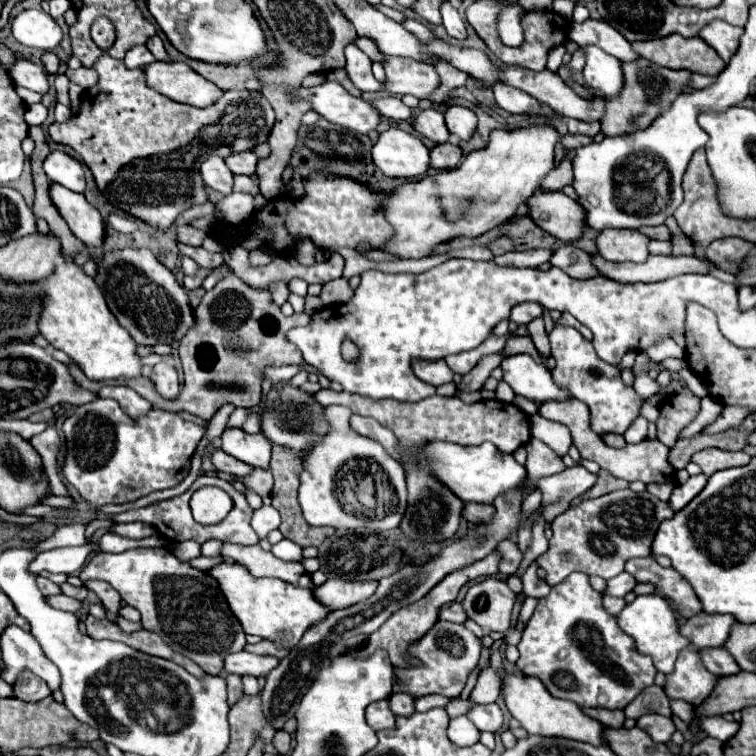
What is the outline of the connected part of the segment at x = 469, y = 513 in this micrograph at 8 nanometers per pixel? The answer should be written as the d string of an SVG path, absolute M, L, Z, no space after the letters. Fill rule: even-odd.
M466 502L462 508L462 516L472 522L472 524L480 524L480 522L488 522L492 518L494 506L492 504L472 504Z

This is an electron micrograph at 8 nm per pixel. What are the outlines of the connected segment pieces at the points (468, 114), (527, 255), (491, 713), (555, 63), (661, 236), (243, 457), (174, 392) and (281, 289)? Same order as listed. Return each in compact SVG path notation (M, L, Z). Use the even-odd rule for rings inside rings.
M448 106L444 112L446 126L460 140L470 140L476 130L476 114L464 106Z
M526 250L526 252L506 252L504 256L494 258L498 266L516 266L516 268L538 268L548 262L552 250Z
M476 704L470 712L468 712L468 718L476 724L478 730L482 732L500 732L502 730L502 724L504 724L504 716L502 716L502 710L498 704Z
M564 44L554 46L554 48L550 50L550 54L548 54L548 66L546 66L546 68L552 70L552 72L558 72L558 68L562 66L564 54L566 54L566 46L564 46Z
M662 224L662 226L650 226L650 228L640 228L642 234L646 234L648 238L654 240L668 240L670 238L670 230Z
M234 428L224 430L222 450L244 464L250 464L252 468L268 470L272 444L268 444L268 440L264 440L262 434L246 434L240 428Z
M158 362L150 374L150 382L154 384L156 392L166 400L176 400L178 396L178 374L170 362Z
M272 282L272 284L268 286L268 292L272 294L272 300L274 300L274 304L278 304L278 306L282 306L282 304L288 300L288 296L290 296L288 282Z

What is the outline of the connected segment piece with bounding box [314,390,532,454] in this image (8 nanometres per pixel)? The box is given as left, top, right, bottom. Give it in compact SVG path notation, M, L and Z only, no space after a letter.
M320 390L314 394L324 406L330 404L344 404L352 408L354 414L360 416L374 416L382 426L390 428L396 438L400 440L400 450L404 454L412 454L420 444L428 440L444 440L444 442L456 442L463 446L480 445L482 442L492 442L500 452L514 454L520 446L524 446L530 436L530 418L526 412L516 408L514 404L506 404L500 400L480 400L474 404L460 402L460 398L442 398L442 396L430 396L422 402L396 402L396 400L372 400L368 396L360 394L348 394L348 392L334 392L334 390Z

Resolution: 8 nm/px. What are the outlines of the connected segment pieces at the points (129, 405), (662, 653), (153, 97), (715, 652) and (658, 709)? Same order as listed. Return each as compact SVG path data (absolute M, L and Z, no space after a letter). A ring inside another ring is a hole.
M102 386L98 390L98 396L100 398L112 398L120 404L120 408L136 418L136 416L142 416L144 412L150 412L152 410L152 404L148 404L148 400L144 400L138 392L134 392L132 388L128 386Z
M648 594L648 596L638 596L634 602L626 604L624 610L616 616L618 626L634 638L634 646L640 654L648 654L656 666L656 670L670 674L674 670L676 656L680 654L682 648L690 646L684 636L678 632L676 624L676 612L670 608L668 600L662 600L660 594Z
M108 54L100 56L92 68L100 76L98 84L88 90L84 100L80 100L82 104L76 116L64 124L54 122L50 126L50 138L54 138L58 144L70 146L82 156L84 164L94 174L98 190L108 198L112 206L160 232L168 230L184 210L208 202L206 184L200 176L200 164L212 152L218 156L228 156L252 150L254 146L268 140L268 134L272 130L270 126L274 124L274 118L258 118L258 106L260 110L268 112L268 100L260 92L226 90L212 106L194 108L168 100L162 94L154 92L144 82L144 70L128 70L122 60L114 60Z
M706 648L700 650L700 656L704 660L704 666L718 678L740 672L740 666L736 664L736 660L732 660L732 656L724 648Z
M650 686L650 688L642 690L636 696L636 700L632 704L628 704L628 708L624 708L624 712L626 712L626 718L634 718L634 720L638 720L640 716L650 714L650 712L656 712L656 714L662 714L668 718L672 716L670 700L660 686Z

